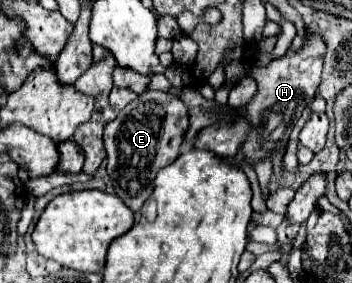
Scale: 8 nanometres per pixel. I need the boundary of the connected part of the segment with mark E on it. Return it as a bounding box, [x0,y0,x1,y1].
[105,91,189,211]

